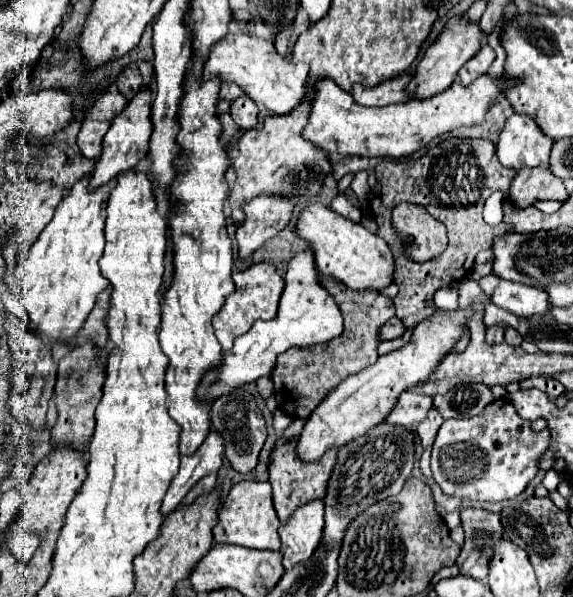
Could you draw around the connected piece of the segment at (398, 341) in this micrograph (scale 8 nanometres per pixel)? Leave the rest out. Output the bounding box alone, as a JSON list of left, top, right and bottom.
[379,334,409,354]

